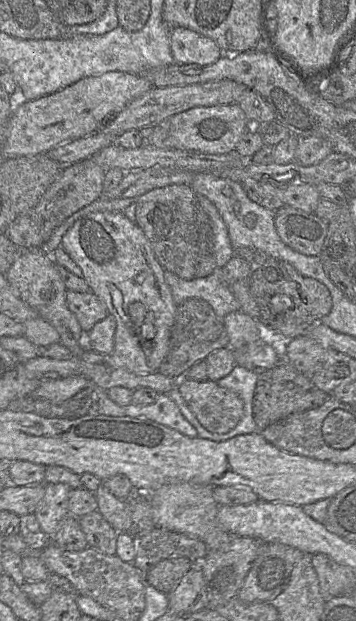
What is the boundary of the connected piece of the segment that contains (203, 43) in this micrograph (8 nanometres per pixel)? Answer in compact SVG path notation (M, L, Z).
M172 27L170 48L175 63L207 66L221 57L214 40L184 27Z

